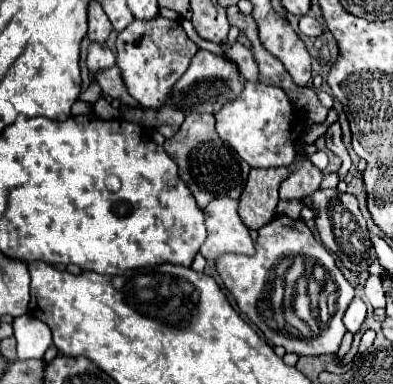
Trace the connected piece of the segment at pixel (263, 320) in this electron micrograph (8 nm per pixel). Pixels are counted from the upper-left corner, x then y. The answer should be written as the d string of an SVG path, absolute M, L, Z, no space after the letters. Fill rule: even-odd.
M287 215L275 217L269 225L259 229L259 237L255 241L255 255L251 255L251 257L249 255L233 255L233 253L231 255L221 255L215 261L215 267L217 267L219 275L221 275L227 291L235 297L235 303L241 309L241 313L245 313L247 319L253 321L263 331L265 339L271 345L281 345L281 347L287 349L287 353L297 353L297 355L323 355L323 353L335 355L339 351L341 339L343 339L343 335L347 331L341 317L343 317L345 309L349 307L349 303L351 303L351 299L355 295L355 289L347 283L343 273L335 265L335 259L331 252L323 247L323 243L319 243L313 237L313 231L303 221L295 221L295 219L287 217ZM291 253L299 253L299 255L307 255L311 259L317 259L317 263L323 265L337 283L337 295L339 295L337 297L337 313L329 319L323 333L317 335L317 337L303 337L295 327L291 327L285 321L281 305L273 305L273 299L271 299L273 291L269 287L273 285L273 281L279 281L277 265L285 255L291 255Z

